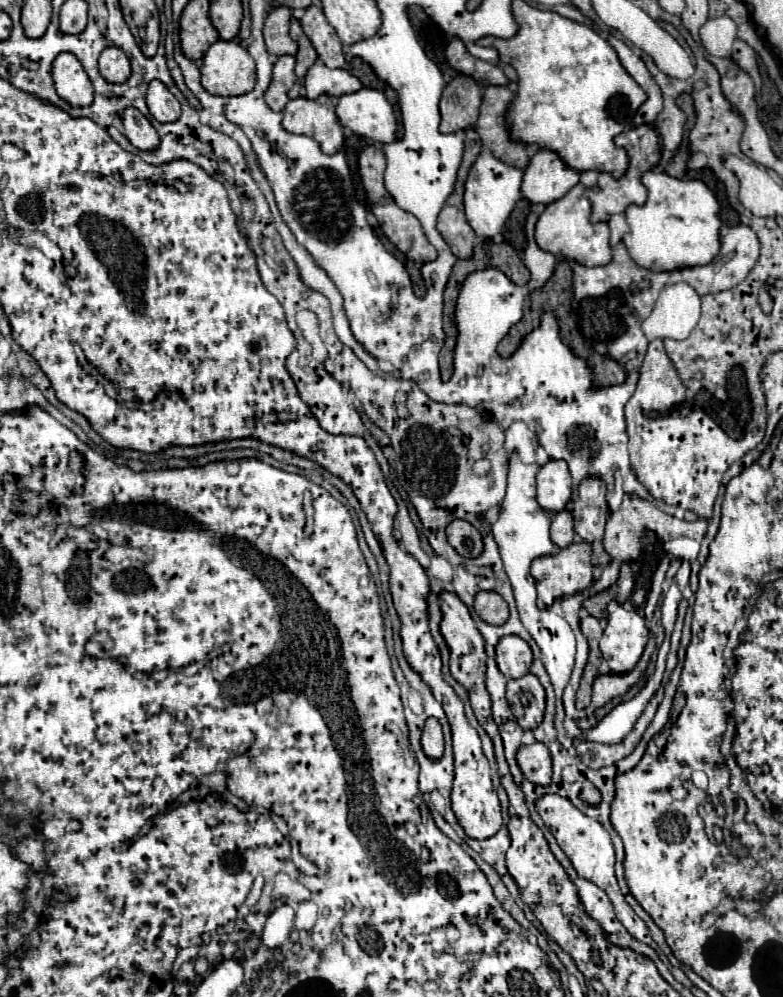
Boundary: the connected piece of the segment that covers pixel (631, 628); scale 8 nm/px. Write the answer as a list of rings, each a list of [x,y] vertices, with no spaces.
[[[609,602],[607,612],[607,628],[599,640],[599,648],[613,672],[629,672],[645,650],[649,630],[635,610],[625,610],[617,602]]]

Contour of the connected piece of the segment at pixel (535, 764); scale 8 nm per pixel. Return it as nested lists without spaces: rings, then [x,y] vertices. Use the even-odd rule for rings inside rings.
[[[533,742],[529,746],[521,746],[517,752],[517,762],[523,776],[539,786],[549,786],[551,782],[551,754],[549,748],[541,742]]]

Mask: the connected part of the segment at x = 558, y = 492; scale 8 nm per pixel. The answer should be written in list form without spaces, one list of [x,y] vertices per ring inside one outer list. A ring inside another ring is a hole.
[[[549,460],[537,474],[537,502],[547,512],[561,512],[571,498],[571,474],[565,460]]]

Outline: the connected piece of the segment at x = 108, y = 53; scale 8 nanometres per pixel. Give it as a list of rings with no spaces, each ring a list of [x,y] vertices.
[[[107,46],[99,56],[99,70],[107,82],[123,84],[131,74],[131,64],[119,46]]]

